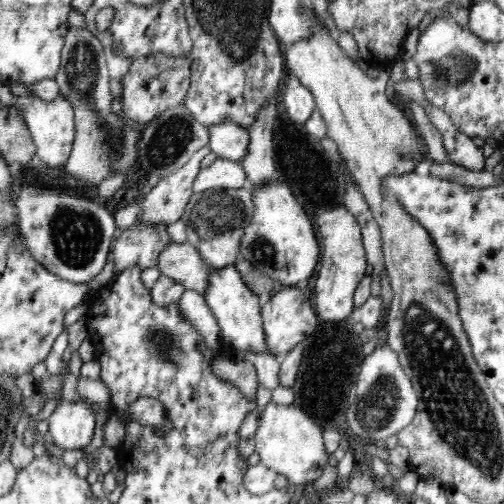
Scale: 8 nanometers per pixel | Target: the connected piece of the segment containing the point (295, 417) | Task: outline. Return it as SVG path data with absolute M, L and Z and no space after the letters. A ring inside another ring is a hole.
M270 402L258 420L252 439L262 465L276 470L277 474L285 476L300 489L322 476L329 465L330 452L325 446L322 428L303 409L293 404L278 405Z

